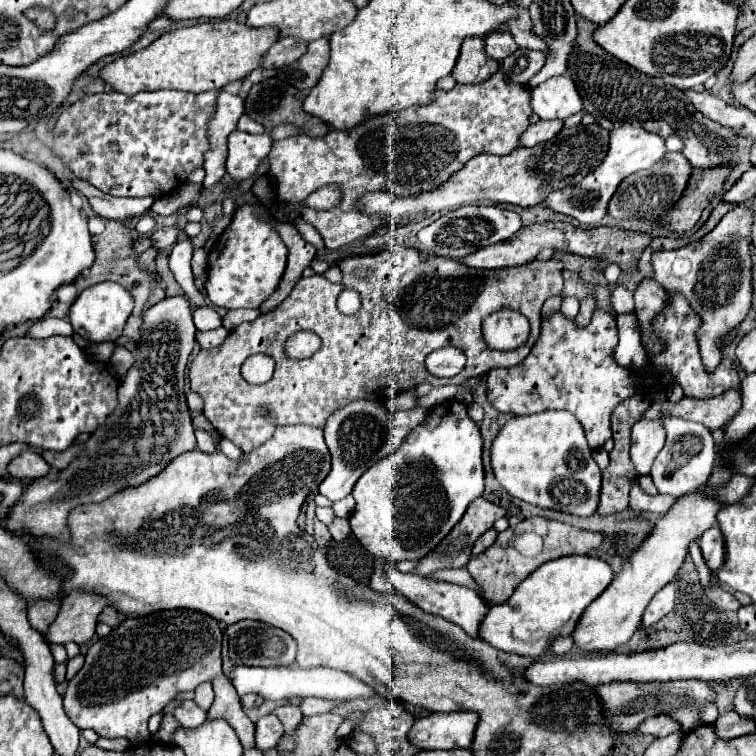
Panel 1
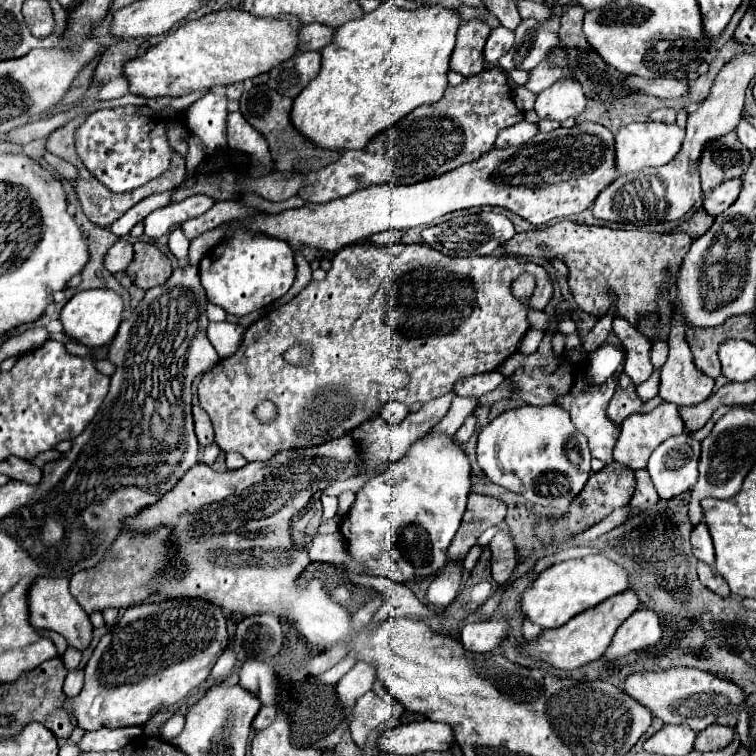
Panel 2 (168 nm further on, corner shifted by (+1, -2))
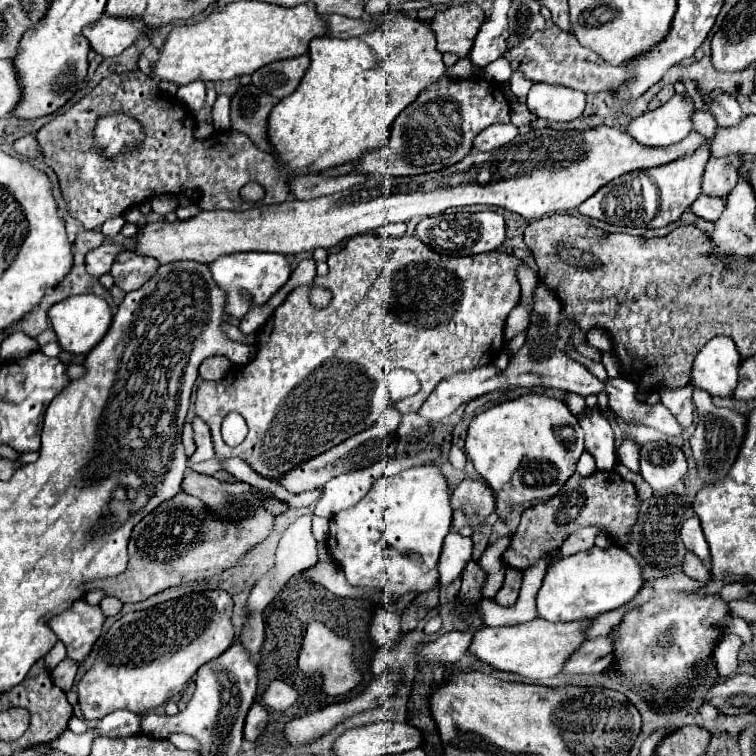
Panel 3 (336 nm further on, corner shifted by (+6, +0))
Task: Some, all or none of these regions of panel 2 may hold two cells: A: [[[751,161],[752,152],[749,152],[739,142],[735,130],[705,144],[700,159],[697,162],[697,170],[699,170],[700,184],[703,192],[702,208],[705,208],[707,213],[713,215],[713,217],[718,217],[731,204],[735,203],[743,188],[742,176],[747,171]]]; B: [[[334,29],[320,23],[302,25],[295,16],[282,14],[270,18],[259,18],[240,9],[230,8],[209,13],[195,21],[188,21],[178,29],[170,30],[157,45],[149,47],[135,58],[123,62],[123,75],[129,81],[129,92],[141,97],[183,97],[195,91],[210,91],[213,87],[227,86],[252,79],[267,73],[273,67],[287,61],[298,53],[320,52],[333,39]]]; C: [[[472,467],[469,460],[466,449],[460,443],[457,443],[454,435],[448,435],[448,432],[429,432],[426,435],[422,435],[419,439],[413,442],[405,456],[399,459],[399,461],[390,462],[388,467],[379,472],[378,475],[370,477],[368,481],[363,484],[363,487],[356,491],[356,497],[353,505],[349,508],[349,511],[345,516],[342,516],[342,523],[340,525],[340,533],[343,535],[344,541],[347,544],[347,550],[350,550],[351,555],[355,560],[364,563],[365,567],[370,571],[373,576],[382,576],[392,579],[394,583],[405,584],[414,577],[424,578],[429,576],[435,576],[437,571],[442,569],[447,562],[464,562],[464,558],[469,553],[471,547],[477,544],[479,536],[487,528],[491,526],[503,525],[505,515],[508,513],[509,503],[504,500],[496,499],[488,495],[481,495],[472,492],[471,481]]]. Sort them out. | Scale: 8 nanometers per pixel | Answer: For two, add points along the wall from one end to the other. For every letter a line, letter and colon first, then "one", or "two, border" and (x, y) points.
A: two, border (741, 178), (737, 176), (723, 180), (717, 186), (703, 193)
B: two, border (302, 25), (297, 33), (296, 53)
C: two, border (471, 491), (465, 503), (461, 522), (445, 552), (448, 561)

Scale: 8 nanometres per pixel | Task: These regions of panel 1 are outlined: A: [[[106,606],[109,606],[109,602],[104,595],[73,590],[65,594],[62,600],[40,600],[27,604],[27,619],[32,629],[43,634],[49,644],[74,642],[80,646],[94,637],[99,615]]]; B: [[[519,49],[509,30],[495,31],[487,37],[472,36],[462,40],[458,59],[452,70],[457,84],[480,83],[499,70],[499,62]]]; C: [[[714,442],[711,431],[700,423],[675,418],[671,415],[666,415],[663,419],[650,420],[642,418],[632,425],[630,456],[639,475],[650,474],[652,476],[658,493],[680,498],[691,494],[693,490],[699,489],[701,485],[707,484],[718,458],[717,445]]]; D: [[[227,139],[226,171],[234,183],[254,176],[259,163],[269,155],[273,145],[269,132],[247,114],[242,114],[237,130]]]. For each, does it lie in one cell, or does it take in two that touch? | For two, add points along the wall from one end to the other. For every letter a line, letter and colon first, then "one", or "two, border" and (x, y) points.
A: two, border (61, 600), (57, 615), (43, 634)
B: two, border (485, 37), (485, 52), (498, 62)
C: two, border (662, 419), (665, 440), (663, 446), (653, 459), (649, 473)
D: two, border (237, 130), (253, 133), (265, 132)

